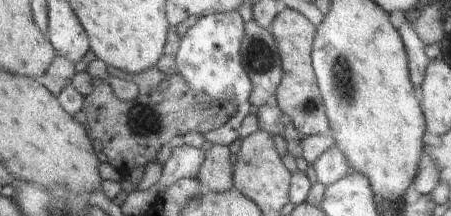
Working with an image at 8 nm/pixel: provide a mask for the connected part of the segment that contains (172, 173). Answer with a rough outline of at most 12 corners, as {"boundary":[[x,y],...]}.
{"boundary":[[174,149],[158,182],[159,197],[183,179],[198,178],[206,149]]}

